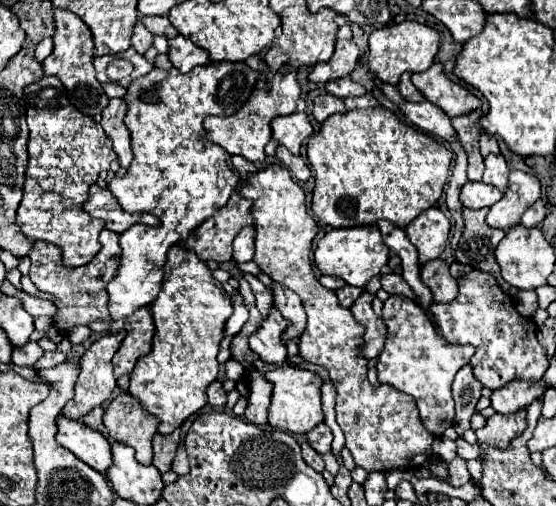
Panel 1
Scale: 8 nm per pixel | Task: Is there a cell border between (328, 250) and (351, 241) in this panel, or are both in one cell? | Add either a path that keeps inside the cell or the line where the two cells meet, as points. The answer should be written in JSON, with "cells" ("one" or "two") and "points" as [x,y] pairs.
{"cells":"one","points":[[343,253]]}

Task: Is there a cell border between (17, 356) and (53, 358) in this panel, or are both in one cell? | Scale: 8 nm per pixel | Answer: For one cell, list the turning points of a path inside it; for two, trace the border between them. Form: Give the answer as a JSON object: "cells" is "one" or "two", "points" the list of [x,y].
{"cells":"two","points":[[35,368],[36,363],[38,363],[38,361],[42,358],[42,355],[44,355],[45,352]]}

